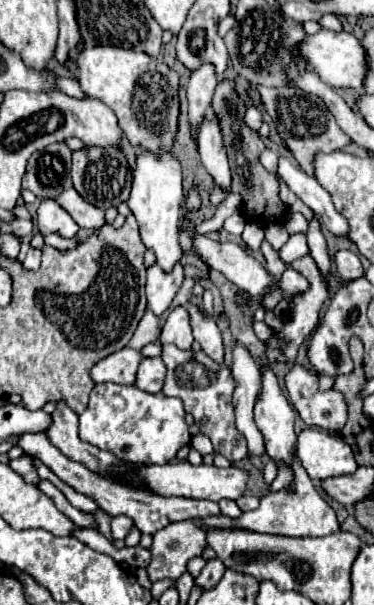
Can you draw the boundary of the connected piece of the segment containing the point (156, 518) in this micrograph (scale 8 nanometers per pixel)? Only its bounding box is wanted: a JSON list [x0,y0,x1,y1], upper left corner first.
[17,432,219,534]

